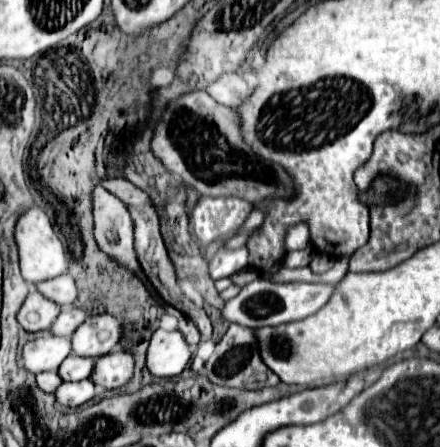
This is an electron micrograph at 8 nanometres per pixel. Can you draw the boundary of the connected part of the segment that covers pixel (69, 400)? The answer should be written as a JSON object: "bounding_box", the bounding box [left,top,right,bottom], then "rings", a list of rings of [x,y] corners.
{"bounding_box":[55,380,95,408],"rings":[[[79,380],[79,382],[63,382],[59,390],[55,390],[55,398],[61,406],[77,408],[85,402],[89,402],[95,394],[95,386],[91,380]]]}

